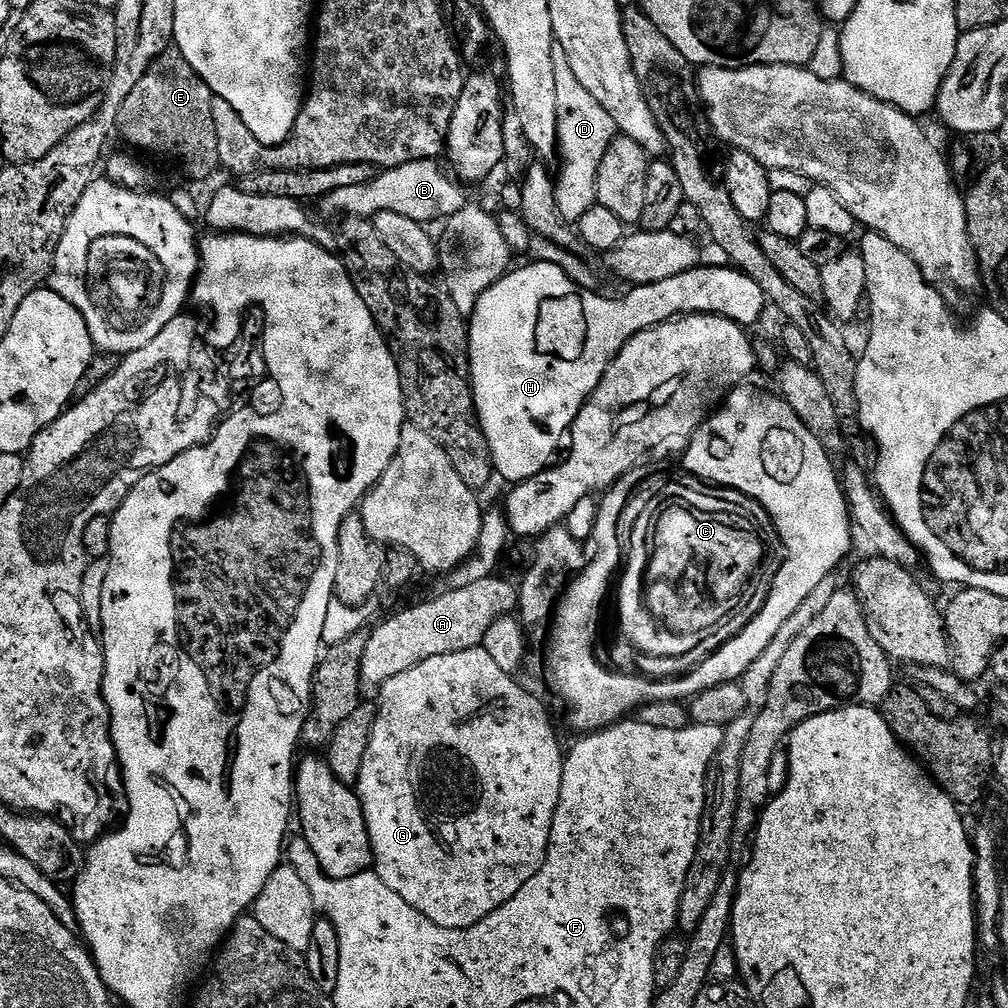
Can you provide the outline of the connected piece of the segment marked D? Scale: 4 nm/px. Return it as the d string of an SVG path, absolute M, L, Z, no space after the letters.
M553 47L554 58L554 95L557 99L558 124L556 142L560 164L560 177L554 180L556 206L564 220L577 222L592 205L596 204L596 175L598 166L604 157L604 151L616 139L616 123L604 107L597 102L594 94L574 78L574 70L570 70L570 62L566 54Z

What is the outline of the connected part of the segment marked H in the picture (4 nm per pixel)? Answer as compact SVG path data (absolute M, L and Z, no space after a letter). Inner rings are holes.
M535 262L525 263L525 268L513 267L501 280L494 282L490 290L486 290L476 303L476 308L468 320L468 369L472 375L472 397L476 403L476 417L480 420L480 425L484 431L484 437L488 443L488 449L492 455L492 466L497 477L509 480L509 485L515 486L521 480L534 478L545 468L553 463L556 451L560 448L560 443L565 443L576 416L582 410L582 406L591 396L592 392L600 385L600 380L604 377L604 372L612 365L612 359L624 348L624 343L637 332L645 332L659 324L665 324L667 320L675 320L682 316L725 316L727 320L733 320L741 326L756 326L759 322L759 314L766 307L766 301L762 294L762 289L754 283L754 278L750 278L746 273L738 268L705 268L697 266L678 274L674 278L666 278L662 282L653 284L642 284L632 286L627 289L621 300L611 300L608 296L599 296L599 291L579 288L574 281L568 277L558 266L553 264L537 264Z

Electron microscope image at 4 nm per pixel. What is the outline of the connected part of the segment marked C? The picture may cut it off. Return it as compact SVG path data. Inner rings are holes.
M748 387L733 388L719 407L692 433L692 445L684 448L682 455L688 460L688 468L696 471L696 476L664 476L664 472L657 472L650 478L638 479L640 481L629 492L629 481L622 479L607 489L599 501L596 525L590 539L590 559L563 593L558 604L560 617L551 621L552 637L548 640L548 676L552 679L553 690L564 699L568 707L568 720L577 728L577 733L597 732L600 728L618 724L629 714L635 713L641 704L659 700L684 702L707 688L739 681L754 658L758 658L758 654L762 654L762 650L774 642L774 634L778 634L782 622L786 622L786 618L790 618L790 614L802 606L810 590L814 590L818 582L833 575L837 571L836 567L843 562L844 555L853 551L852 520L837 465L832 465L833 457L779 395L771 396L760 388ZM655 580L657 616L648 609L648 600L644 597L644 587ZM600 632L608 636L608 640L600 640Z

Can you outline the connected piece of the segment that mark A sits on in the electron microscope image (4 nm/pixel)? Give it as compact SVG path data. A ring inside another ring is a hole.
M484 574L481 580L472 580L453 592L444 592L433 600L424 600L421 604L412 604L401 612L393 614L389 620L384 620L376 629L368 632L366 650L362 654L362 666L360 667L360 679L365 685L379 686L394 678L394 674L402 674L402 670L410 670L426 658L434 658L438 654L454 654L462 650L470 650L483 645L486 630L498 617L512 614L518 608L518 588L515 583L508 580L499 580L496 574Z

